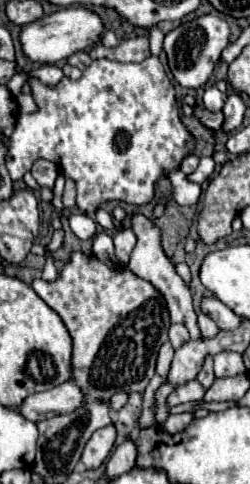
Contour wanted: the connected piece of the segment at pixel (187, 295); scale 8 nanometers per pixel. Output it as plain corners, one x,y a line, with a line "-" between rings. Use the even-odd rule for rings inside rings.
133,212
129,216
129,222
131,222
131,230
137,236
137,244
135,244
135,248
131,252
131,258
129,258
129,270
135,272
137,276
149,280
165,296
167,308
169,308
169,314
171,314
171,322
185,324
189,334
191,334
191,340
201,338
201,332
199,332
199,326
197,326
197,314
195,314
193,302
191,302
191,292
185,286
185,282
181,280
181,276
175,272
173,262
165,256
163,246
161,246
161,232
159,232
157,224
141,212

